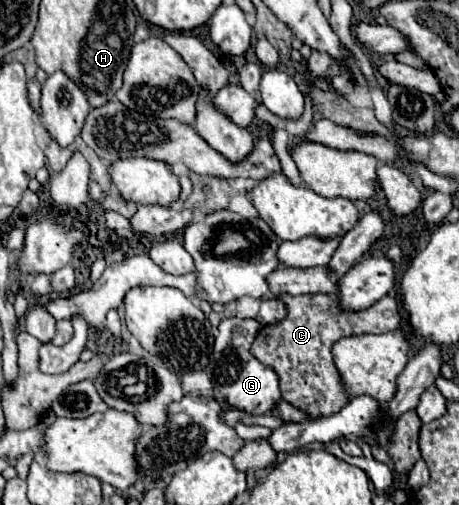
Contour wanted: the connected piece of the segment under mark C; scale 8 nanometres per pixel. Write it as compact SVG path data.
M281 294L279 300L287 306L287 316L281 322L263 326L259 330L251 354L255 354L259 362L271 366L277 372L281 380L281 396L289 404L305 410L309 418L317 418L319 414L335 414L335 410L341 410L349 400L339 370L333 364L333 344L353 334L383 334L389 330L397 330L401 326L397 298L385 296L371 308L357 312L343 310L339 306L339 296L335 294Z

